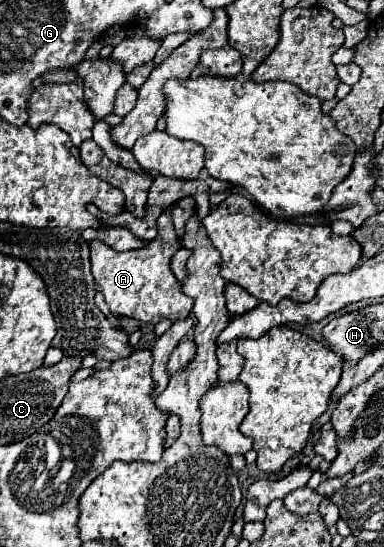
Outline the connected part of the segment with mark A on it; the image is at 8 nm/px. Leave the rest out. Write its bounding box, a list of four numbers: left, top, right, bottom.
[91,211,193,325]

